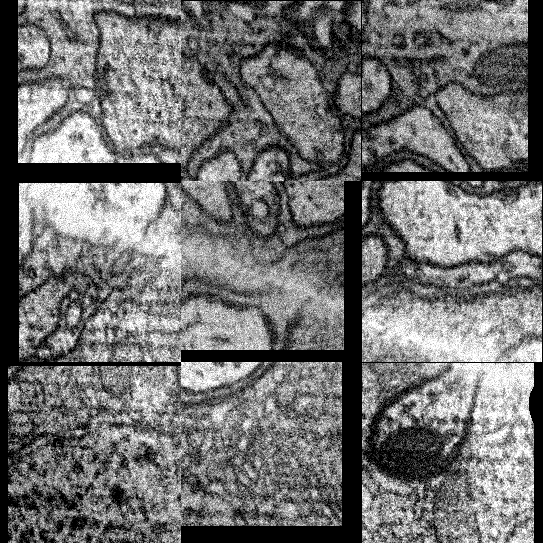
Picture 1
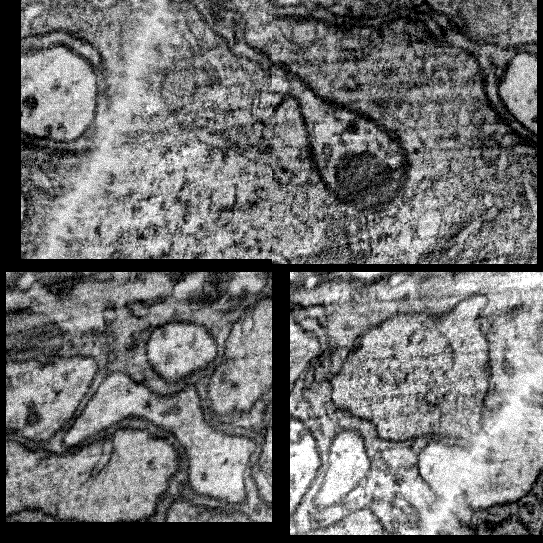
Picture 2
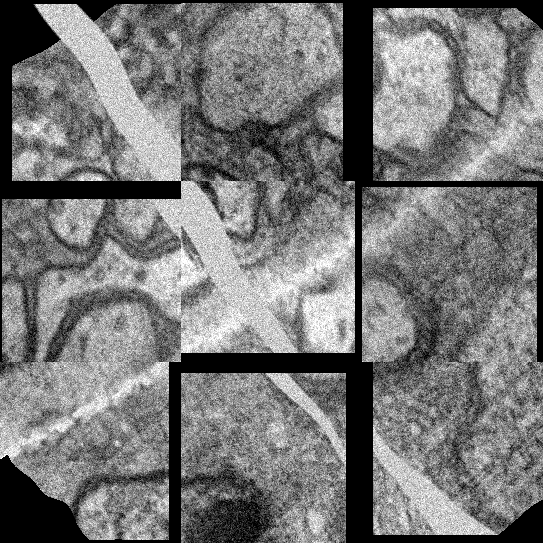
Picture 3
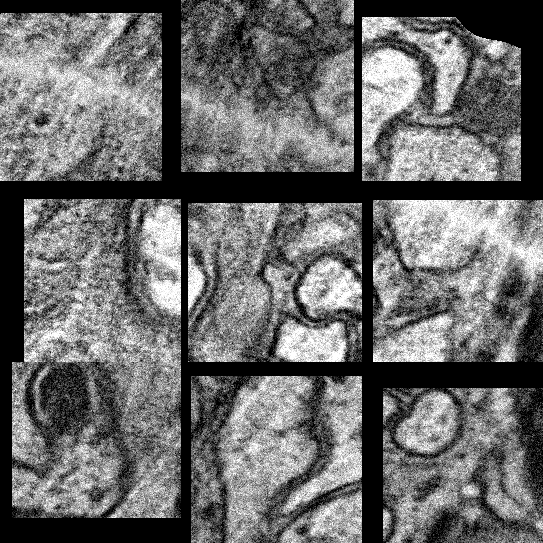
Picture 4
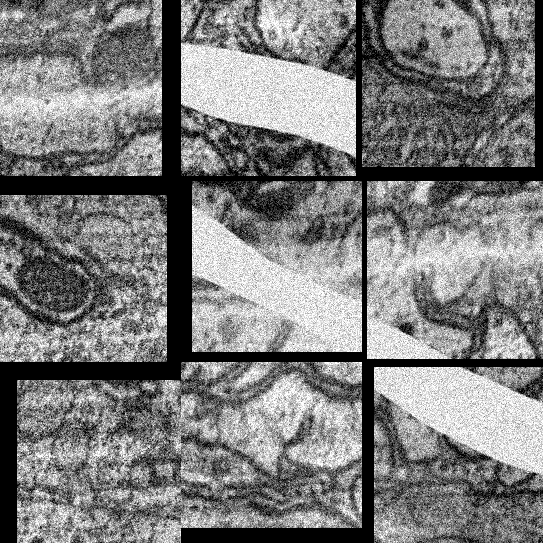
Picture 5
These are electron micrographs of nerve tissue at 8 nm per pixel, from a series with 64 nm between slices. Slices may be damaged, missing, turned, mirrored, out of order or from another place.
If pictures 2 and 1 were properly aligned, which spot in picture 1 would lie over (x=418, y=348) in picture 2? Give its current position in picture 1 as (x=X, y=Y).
(x=164, y=62)

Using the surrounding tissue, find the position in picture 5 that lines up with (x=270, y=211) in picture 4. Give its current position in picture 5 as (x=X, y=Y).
(x=539, y=501)

